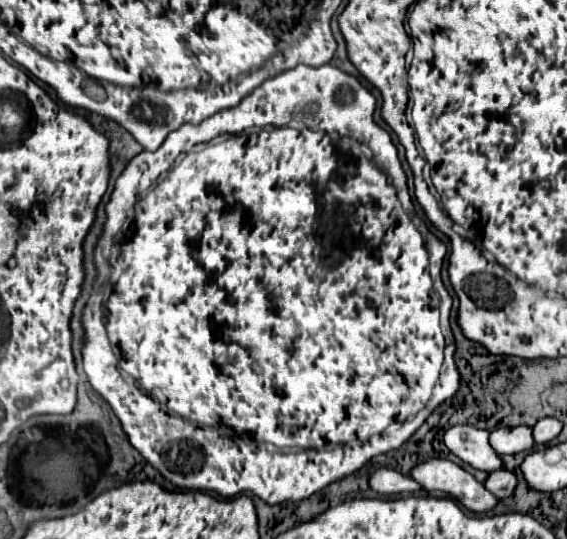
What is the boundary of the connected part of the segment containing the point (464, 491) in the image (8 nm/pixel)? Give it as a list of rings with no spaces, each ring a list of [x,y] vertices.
[[[426,460],[410,474],[424,490],[442,492],[472,512],[488,512],[498,504],[498,498],[484,488],[470,472],[450,460]]]

